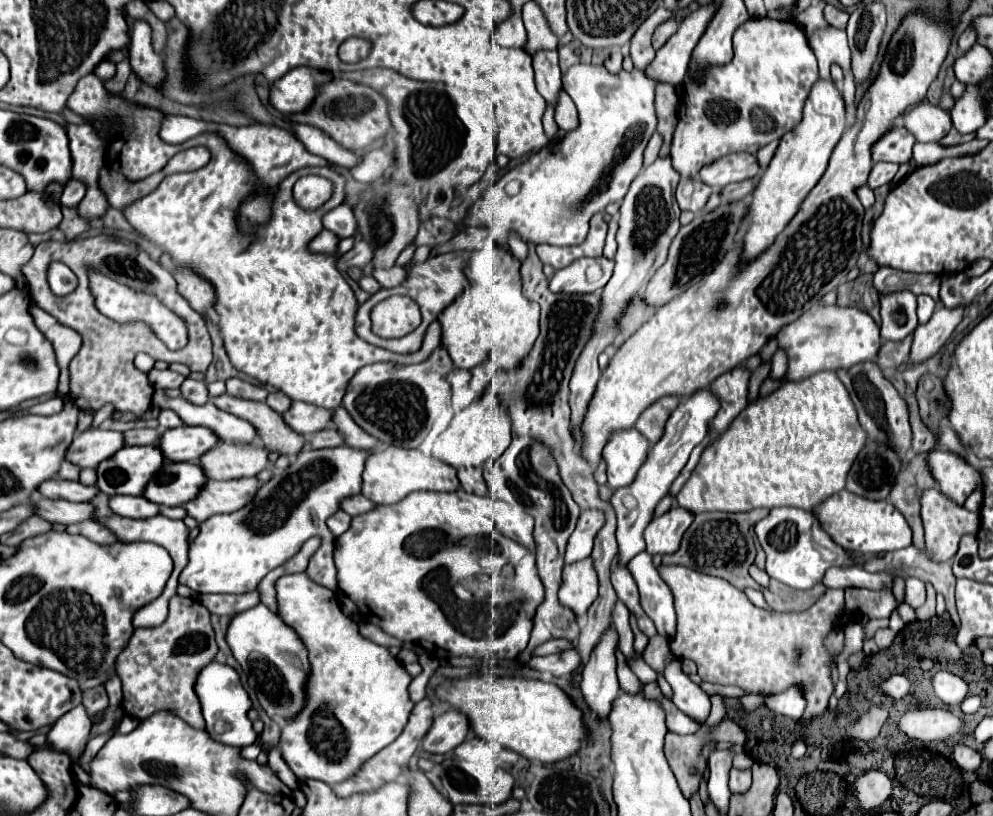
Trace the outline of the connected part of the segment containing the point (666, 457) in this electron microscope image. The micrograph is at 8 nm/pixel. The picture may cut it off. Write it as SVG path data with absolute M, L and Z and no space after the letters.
M702 389L700 393L686 397L680 403L680 407L676 407L676 411L670 415L664 437L650 449L648 461L644 463L644 469L640 469L640 477L636 477L636 481L632 485L628 485L628 489L614 491L610 503L618 517L616 539L618 539L618 565L620 567L626 567L632 557L636 557L638 553L644 551L642 531L654 519L654 509L656 509L658 501L670 491L670 485L680 475L692 449L708 437L708 423L716 415L718 407L720 405L718 405L716 397L708 389Z

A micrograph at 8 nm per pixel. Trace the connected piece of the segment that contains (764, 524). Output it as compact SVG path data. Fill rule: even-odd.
M776 507L768 517L756 523L754 531L766 551L766 573L792 589L812 589L822 581L830 567L854 567L858 563L850 551L840 547L822 529L822 523L812 511L798 507Z

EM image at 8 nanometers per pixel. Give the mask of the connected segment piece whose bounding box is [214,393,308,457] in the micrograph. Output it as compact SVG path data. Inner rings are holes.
M228 393L220 395L214 399L214 405L222 411L228 411L240 419L246 419L254 425L258 431L262 443L270 449L276 451L278 455L290 455L298 457L302 449L308 445L306 437L296 433L280 413L270 409L266 403L256 403L256 401L242 401L238 397L230 397Z

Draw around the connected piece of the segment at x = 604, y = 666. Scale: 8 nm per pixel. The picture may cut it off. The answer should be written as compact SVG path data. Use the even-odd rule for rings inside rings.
M610 625L596 649L592 651L588 663L582 669L580 689L584 693L586 703L594 709L600 717L608 717L610 705L620 691L618 677L616 677L616 649L618 649L618 633L614 625Z

